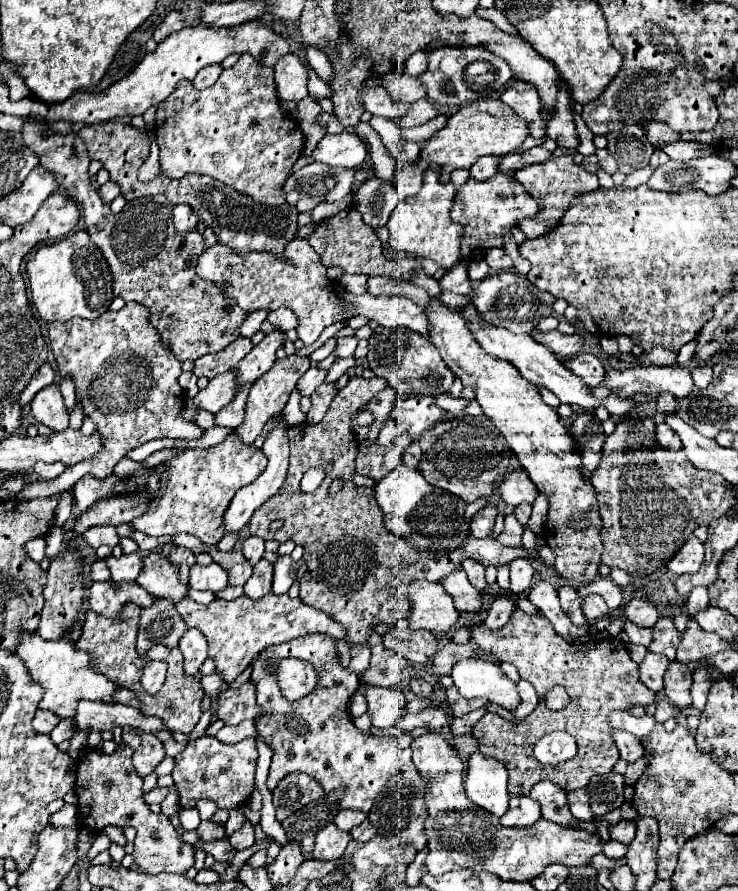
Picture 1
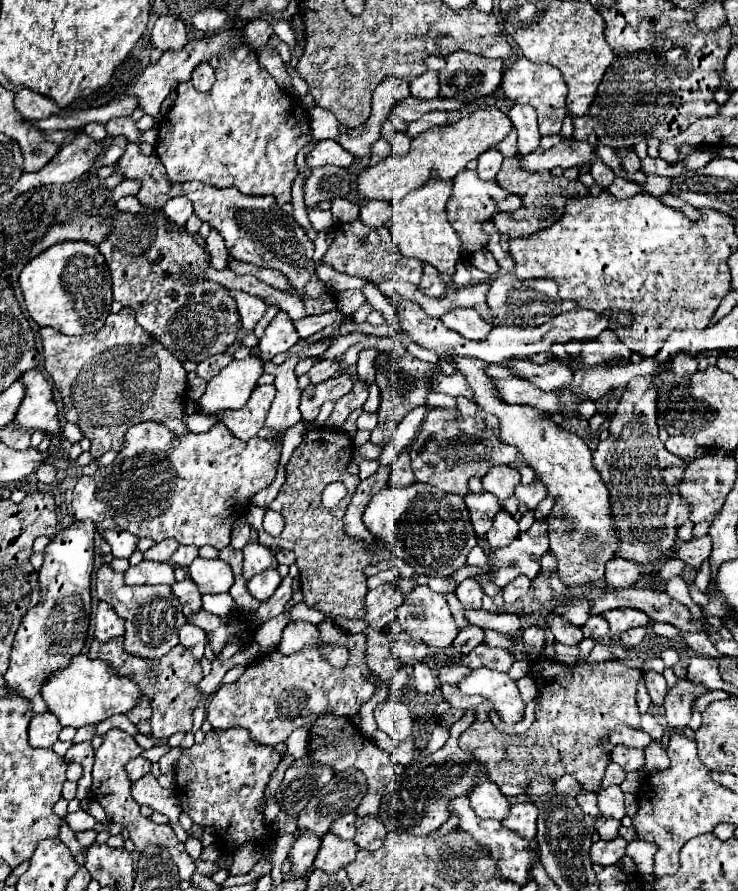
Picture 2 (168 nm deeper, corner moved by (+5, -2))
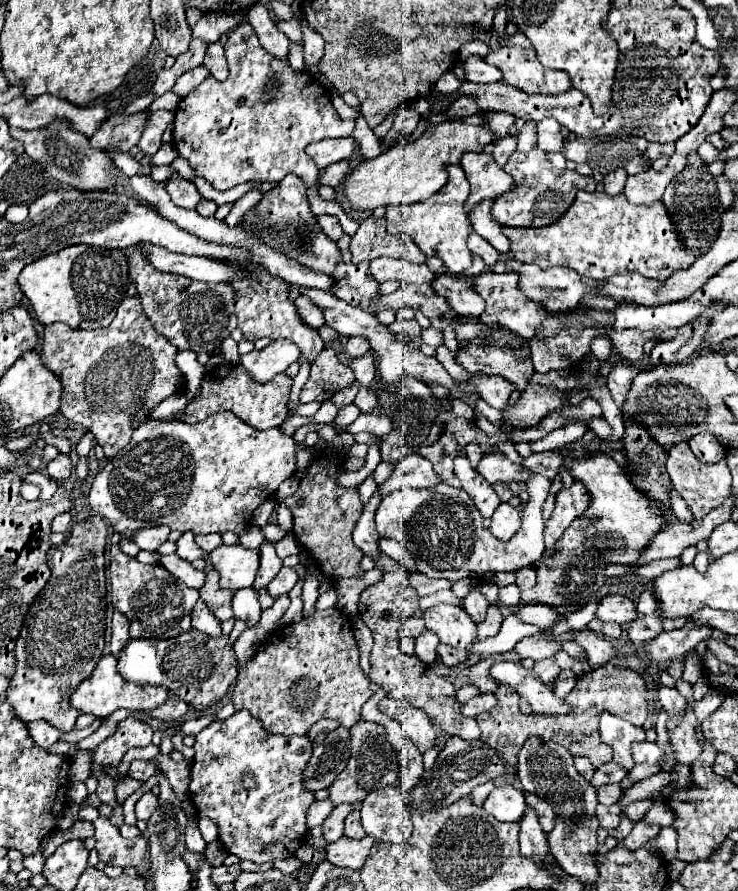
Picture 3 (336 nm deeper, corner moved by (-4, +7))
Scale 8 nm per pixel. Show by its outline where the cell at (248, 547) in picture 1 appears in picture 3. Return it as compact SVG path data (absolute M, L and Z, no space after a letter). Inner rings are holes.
M265 541L259 549L261 549L261 565L259 565L259 573L255 577L253 587L255 589L265 589L275 579L279 569L283 567L283 561L277 557L277 553L275 553L275 549L269 541Z

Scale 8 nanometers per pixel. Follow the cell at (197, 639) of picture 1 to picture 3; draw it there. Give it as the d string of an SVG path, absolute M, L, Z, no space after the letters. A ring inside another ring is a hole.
M199 599L191 611L191 625L197 631L203 631L211 637L219 637L221 635L221 621L209 611L207 603L203 599Z

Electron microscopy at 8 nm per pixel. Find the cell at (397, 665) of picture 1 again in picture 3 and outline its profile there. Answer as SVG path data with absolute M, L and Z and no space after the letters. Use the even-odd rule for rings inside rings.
M331 607L271 631L255 655L241 665L233 703L235 709L251 711L269 733L307 735L311 725L325 717L341 721L347 729L353 727L361 719L363 703L377 689L359 667L351 623L337 607Z

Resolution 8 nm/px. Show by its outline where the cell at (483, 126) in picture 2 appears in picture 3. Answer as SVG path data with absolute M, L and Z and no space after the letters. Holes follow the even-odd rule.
M443 121L429 125L419 139L407 143L399 141L379 157L361 161L345 179L345 197L355 211L373 211L375 207L411 205L425 201L447 183L445 167L449 163L459 163L465 151L483 151L483 147L493 139L495 135L489 127L469 125L463 121Z

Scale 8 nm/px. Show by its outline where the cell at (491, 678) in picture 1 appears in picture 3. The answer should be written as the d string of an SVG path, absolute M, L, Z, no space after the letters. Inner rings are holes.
M499 661L491 667L491 675L501 685L511 685L523 699L529 701L533 713L569 713L571 707L557 699L553 693L553 687L543 683L531 669L525 669L521 663L513 661Z

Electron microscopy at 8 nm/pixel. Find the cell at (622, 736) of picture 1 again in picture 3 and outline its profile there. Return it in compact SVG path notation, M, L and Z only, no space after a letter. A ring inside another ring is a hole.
M649 741L643 743L635 743L633 747L633 759L635 763L657 763L663 757L663 751Z

